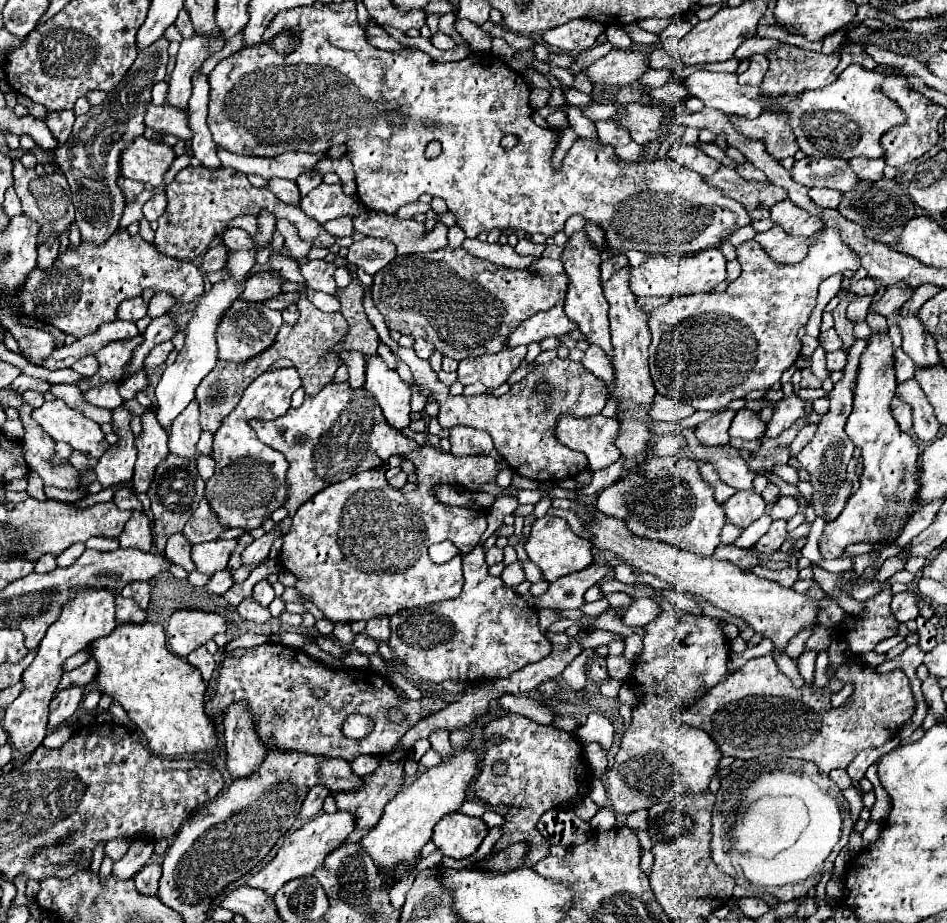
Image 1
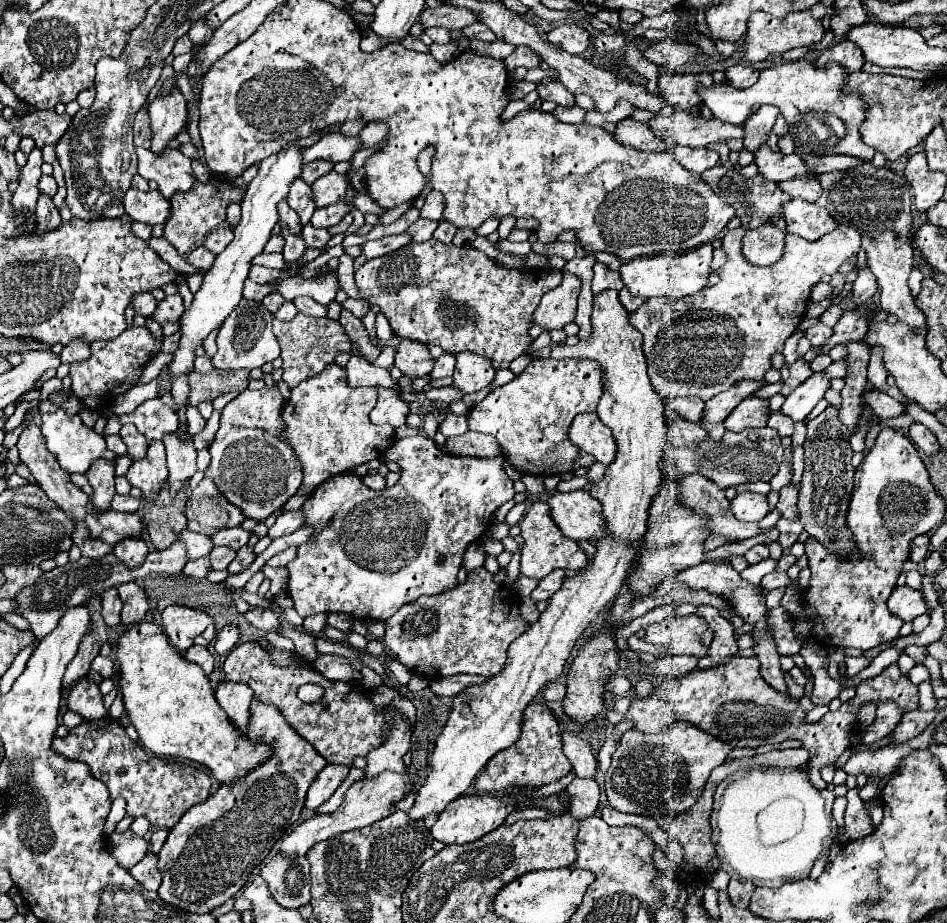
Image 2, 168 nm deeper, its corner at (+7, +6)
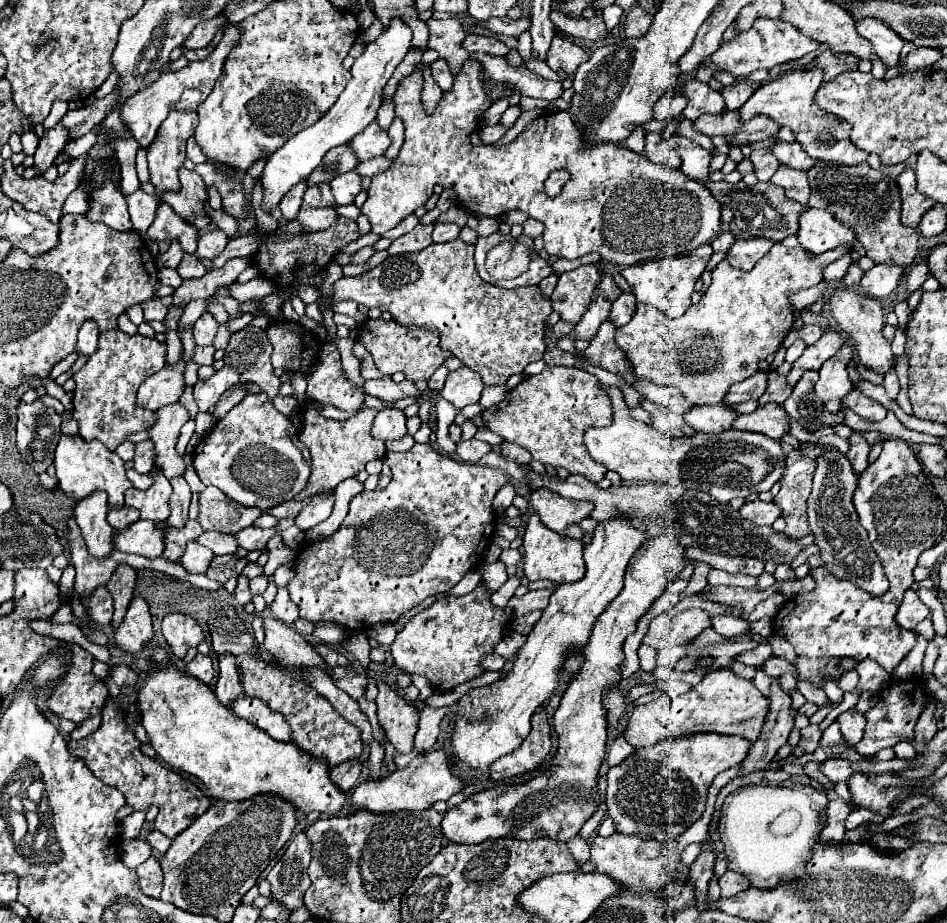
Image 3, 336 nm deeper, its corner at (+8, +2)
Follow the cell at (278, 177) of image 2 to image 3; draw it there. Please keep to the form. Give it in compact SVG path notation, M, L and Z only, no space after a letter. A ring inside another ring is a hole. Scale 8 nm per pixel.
M393 19L391 27L387 27L387 31L383 31L377 41L369 43L365 47L363 55L359 59L355 59L355 63L351 67L353 77L347 83L345 91L339 95L337 103L315 125L311 125L311 127L303 129L299 135L291 137L281 149L277 149L267 159L267 165L263 171L263 183L261 183L263 191L265 191L265 199L263 199L265 211L271 211L283 199L283 195L295 183L299 183L299 179L309 177L311 171L321 163L321 159L325 157L325 153L331 147L351 141L371 121L375 121L377 109L381 107L381 101L383 101L383 87L389 81L389 77L393 75L395 67L407 55L409 45L411 45L411 29L401 19Z

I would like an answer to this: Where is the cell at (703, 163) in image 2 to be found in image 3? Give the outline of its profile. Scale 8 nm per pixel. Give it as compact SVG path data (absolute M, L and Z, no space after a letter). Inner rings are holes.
M689 145L679 149L679 155L683 159L681 171L691 177L691 179L705 179L709 175L709 163L711 163L711 153L699 145Z

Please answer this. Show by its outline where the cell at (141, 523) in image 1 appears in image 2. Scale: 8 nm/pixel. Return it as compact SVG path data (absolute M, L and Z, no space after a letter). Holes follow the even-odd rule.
M128 537L114 545L114 555L128 567L136 567L136 565L144 563L146 553L148 553L148 547L142 537Z

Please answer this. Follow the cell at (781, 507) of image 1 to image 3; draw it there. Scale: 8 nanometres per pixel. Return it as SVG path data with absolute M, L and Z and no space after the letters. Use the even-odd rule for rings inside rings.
M817 445L809 451L793 449L785 459L785 471L779 479L781 489L773 501L783 511L783 519L787 521L785 535L791 539L801 539L811 533L807 523L807 497L819 455L823 455L823 447Z

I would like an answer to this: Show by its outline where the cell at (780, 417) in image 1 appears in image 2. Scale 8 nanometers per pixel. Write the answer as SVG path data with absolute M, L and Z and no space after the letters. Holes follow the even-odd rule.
M814 373L806 383L798 385L788 397L786 403L782 405L780 413L792 417L794 421L804 421L810 411L816 407L816 403L824 397L826 389L830 387L830 379L824 377L822 373Z

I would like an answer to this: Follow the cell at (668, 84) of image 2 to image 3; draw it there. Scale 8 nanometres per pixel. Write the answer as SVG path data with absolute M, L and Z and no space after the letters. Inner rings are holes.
M697 79L687 81L683 85L683 89L681 89L681 95L685 95L689 99L689 105L683 111L683 115L689 121L695 121L705 113L721 115L725 111L725 103L723 103L721 93L713 91L709 85L705 85L705 83L697 81Z

